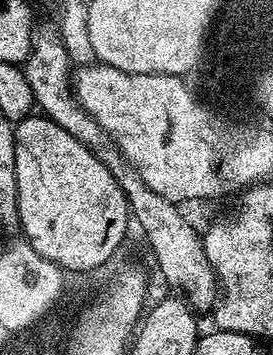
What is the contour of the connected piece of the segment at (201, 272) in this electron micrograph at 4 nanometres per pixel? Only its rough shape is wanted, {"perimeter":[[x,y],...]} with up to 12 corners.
{"perimeter":[[62,38],[22,64],[38,110],[113,173],[164,281],[210,312],[217,280],[200,232],[83,112]]}

